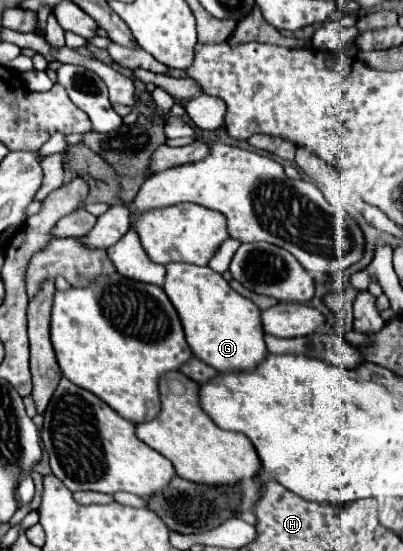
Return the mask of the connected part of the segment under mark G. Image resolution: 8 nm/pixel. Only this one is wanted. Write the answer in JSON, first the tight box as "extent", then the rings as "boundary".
{"extent":[163,264,269,372],"boundary":[[[167,264],[163,290],[173,302],[193,356],[213,366],[217,372],[253,370],[269,352],[265,348],[259,308],[231,290],[227,280],[209,266]]]}

